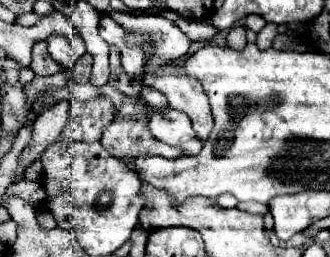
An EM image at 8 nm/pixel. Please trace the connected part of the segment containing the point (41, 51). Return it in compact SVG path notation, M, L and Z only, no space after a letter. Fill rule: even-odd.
M37 42L33 46L33 62L31 62L31 70L37 74L37 76L51 76L55 72L61 72L63 66L53 62L53 58L49 58L49 52L47 52L47 42Z

